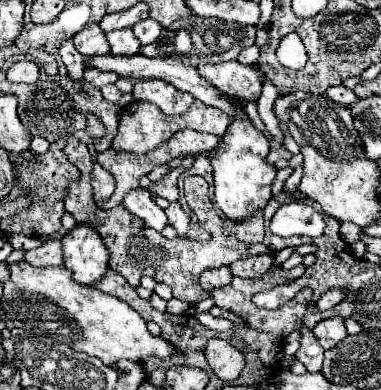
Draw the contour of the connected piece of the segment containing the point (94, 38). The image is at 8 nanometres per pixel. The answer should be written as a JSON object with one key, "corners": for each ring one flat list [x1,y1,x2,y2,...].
{"corners":[[93,24,93,26,87,26,85,30,77,32,73,36,73,42,75,42,75,48,79,54,83,56,103,56,103,54,109,54,109,44,105,42,105,34,103,30,99,28,99,24]]}

